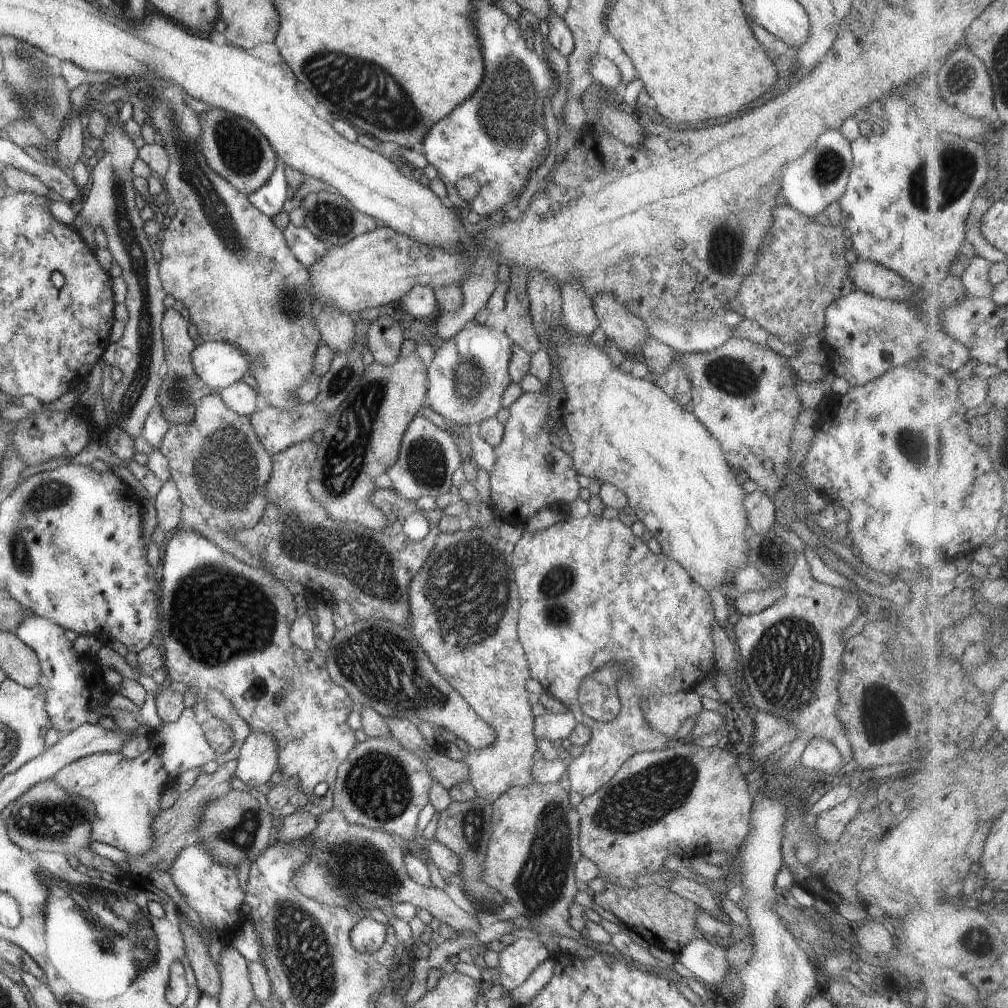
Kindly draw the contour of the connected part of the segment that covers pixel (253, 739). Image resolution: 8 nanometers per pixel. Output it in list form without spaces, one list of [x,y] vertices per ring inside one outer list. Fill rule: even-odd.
[[[251,731],[237,755],[234,776],[248,788],[261,786],[278,768],[278,748],[274,738],[263,731]]]

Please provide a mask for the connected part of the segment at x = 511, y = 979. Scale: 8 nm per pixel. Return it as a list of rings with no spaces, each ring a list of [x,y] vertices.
[[[516,939],[498,954],[495,981],[507,992],[520,986],[538,964],[551,957],[545,945],[537,939]]]

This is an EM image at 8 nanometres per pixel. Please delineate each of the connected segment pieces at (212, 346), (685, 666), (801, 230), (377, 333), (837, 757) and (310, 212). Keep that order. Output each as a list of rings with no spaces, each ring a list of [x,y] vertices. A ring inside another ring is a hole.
[[[205,341],[194,346],[190,361],[202,384],[213,391],[220,391],[244,374],[250,374],[248,370],[253,362],[238,348],[221,341]]]
[[[587,513],[583,518],[572,519],[565,516],[559,522],[549,525],[544,529],[537,529],[535,532],[522,531],[521,536],[514,542],[512,553],[508,557],[509,566],[513,571],[513,578],[518,588],[518,595],[521,606],[519,606],[519,620],[517,620],[517,634],[526,656],[530,678],[534,678],[544,690],[545,693],[554,699],[560,700],[573,713],[577,723],[584,724],[591,728],[591,740],[582,746],[585,752],[572,758],[566,765],[566,780],[568,790],[576,792],[579,796],[589,796],[595,789],[603,786],[605,782],[613,776],[619,766],[635,753],[645,751],[655,751],[657,748],[664,748],[673,741],[665,738],[663,735],[649,730],[646,726],[643,713],[639,708],[639,701],[645,700],[649,695],[672,695],[679,691],[688,691],[694,688],[695,683],[701,678],[707,676],[710,670],[714,668],[714,646],[711,638],[712,622],[714,621],[714,610],[711,604],[710,596],[706,590],[696,585],[687,571],[673,559],[667,558],[663,553],[652,553],[647,549],[646,542],[636,537],[631,529],[623,525],[617,518],[607,519],[605,517],[593,516]],[[615,660],[621,662],[631,676],[619,676],[615,679],[616,691],[620,702],[619,714],[610,721],[596,721],[583,714],[578,703],[578,686],[580,682],[593,671],[596,671],[601,664]]]
[[[777,204],[774,207],[772,217],[774,219],[772,220],[770,229],[767,232],[765,232],[766,236],[764,237],[762,246],[758,251],[756,265],[752,268],[750,274],[742,280],[738,292],[736,293],[734,298],[730,300],[728,306],[726,307],[726,310],[733,310],[733,312],[737,312],[737,314],[743,316],[743,319],[751,319],[755,322],[758,322],[770,335],[772,335],[777,341],[780,341],[782,344],[795,343],[796,340],[801,339],[801,336],[804,336],[802,338],[802,340],[804,340],[806,336],[814,335],[821,331],[825,324],[824,312],[827,308],[827,305],[832,300],[844,297],[846,294],[849,294],[851,291],[855,289],[852,284],[852,280],[849,280],[849,277],[847,276],[848,263],[847,261],[845,261],[845,258],[843,257],[847,250],[847,239],[842,233],[842,229],[839,225],[825,226],[821,223],[816,223],[815,221],[813,221],[812,217],[808,217],[804,214],[801,214],[800,212],[797,212],[795,209],[792,209],[787,204]]]
[[[384,316],[371,321],[366,330],[366,346],[376,363],[389,366],[398,359],[405,330],[399,322]]]
[[[813,737],[800,754],[799,766],[824,772],[825,775],[835,775],[844,765],[839,751],[827,739]]]
[[[320,191],[318,194],[309,193],[303,199],[300,200],[301,206],[303,206],[305,213],[302,215],[304,227],[315,237],[324,242],[328,248],[338,247],[346,242],[349,242],[352,238],[359,236],[363,233],[368,233],[375,228],[375,222],[373,217],[368,214],[359,212],[344,196],[334,193],[328,193]]]

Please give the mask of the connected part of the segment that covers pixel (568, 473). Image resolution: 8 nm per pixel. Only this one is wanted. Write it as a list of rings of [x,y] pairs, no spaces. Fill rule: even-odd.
[[[549,382],[543,383],[537,392],[524,392],[507,407],[509,416],[503,424],[503,434],[499,444],[494,446],[495,453],[493,470],[487,474],[488,494],[491,502],[491,509],[496,517],[502,522],[511,524],[521,524],[527,522],[527,519],[533,516],[538,510],[545,507],[566,509],[569,502],[577,498],[579,485],[576,480],[576,472],[572,467],[572,458],[563,453],[560,448],[555,448],[550,441],[551,428],[549,428],[545,419],[548,417],[550,407]]]

